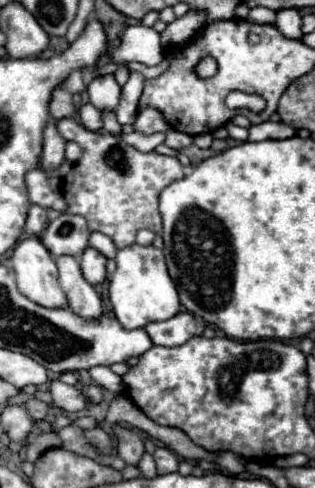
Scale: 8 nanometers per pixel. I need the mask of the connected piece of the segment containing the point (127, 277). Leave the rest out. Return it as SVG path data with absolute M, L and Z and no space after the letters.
M133 244L117 252L117 268L109 280L109 300L119 324L127 330L143 328L155 320L167 320L181 308L177 288L167 272L163 250L155 246Z

